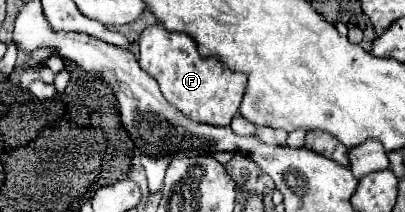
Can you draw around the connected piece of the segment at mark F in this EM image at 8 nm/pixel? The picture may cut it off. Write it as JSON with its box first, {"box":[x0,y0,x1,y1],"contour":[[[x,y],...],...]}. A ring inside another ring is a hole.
{"box":[140,24,246,126],"contour":[[[156,24],[142,32],[140,36],[140,68],[144,68],[160,86],[164,98],[180,108],[188,118],[212,126],[228,126],[240,108],[246,76],[242,72],[232,72],[224,68],[218,60],[204,60],[198,54],[196,42],[182,32],[170,32]]]}

